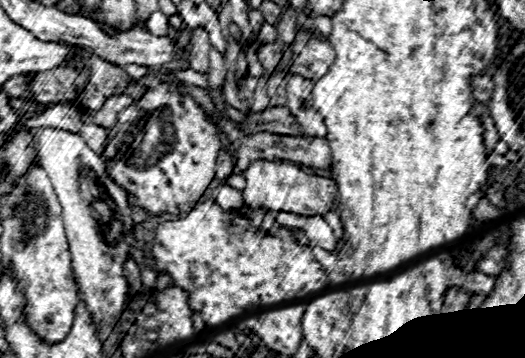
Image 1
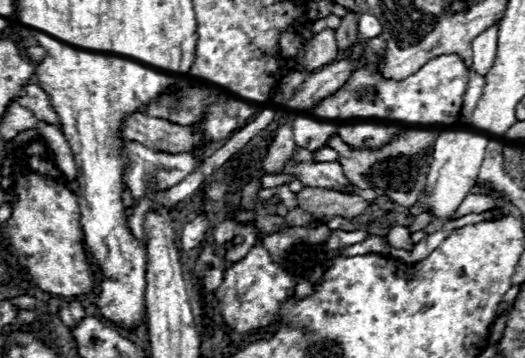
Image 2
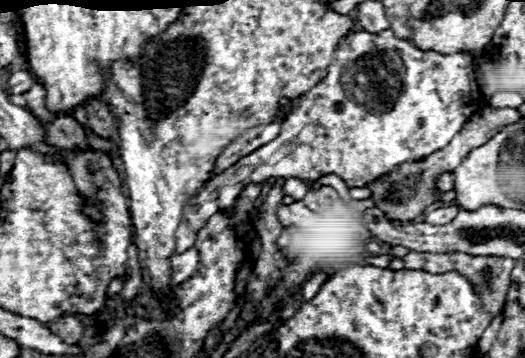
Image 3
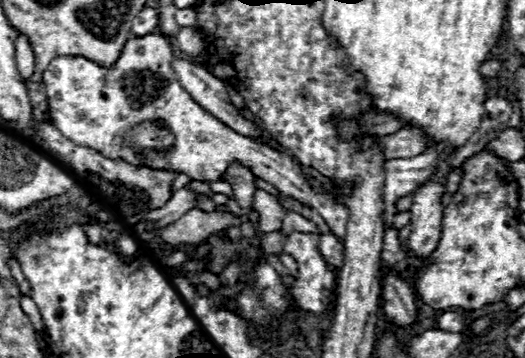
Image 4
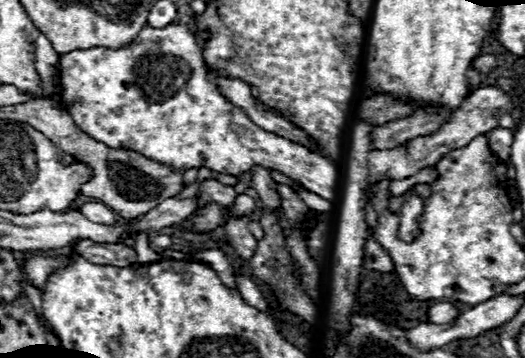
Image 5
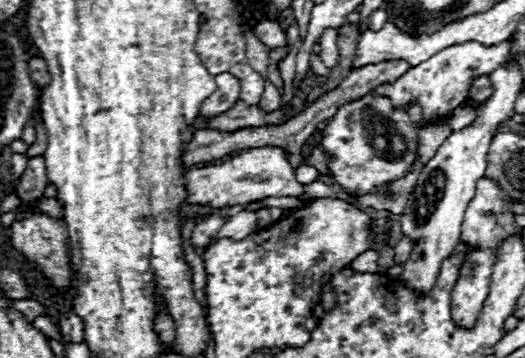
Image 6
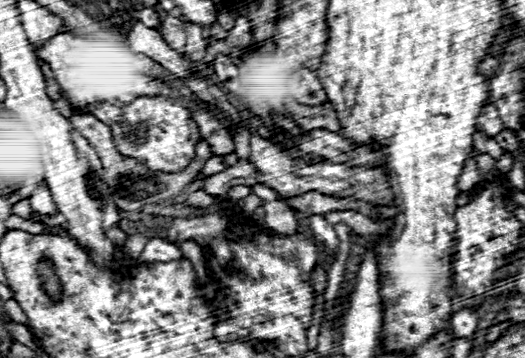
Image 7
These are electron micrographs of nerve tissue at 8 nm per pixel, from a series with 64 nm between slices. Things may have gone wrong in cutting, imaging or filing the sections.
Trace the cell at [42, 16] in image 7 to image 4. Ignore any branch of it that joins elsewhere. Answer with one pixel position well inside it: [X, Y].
[24, 54]

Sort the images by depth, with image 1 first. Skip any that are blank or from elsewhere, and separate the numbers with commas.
1, 6, 7, 2, 4, 5, 3

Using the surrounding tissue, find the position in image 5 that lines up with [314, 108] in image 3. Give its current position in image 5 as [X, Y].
[218, 98]

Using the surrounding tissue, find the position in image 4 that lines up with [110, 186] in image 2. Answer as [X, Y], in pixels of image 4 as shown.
[414, 202]

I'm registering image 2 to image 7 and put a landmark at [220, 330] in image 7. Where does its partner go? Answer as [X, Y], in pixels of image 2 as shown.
[310, 326]

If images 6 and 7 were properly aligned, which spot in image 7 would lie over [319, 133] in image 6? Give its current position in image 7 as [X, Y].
[209, 125]

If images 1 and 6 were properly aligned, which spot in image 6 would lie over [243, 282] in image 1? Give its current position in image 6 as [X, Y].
[286, 268]

